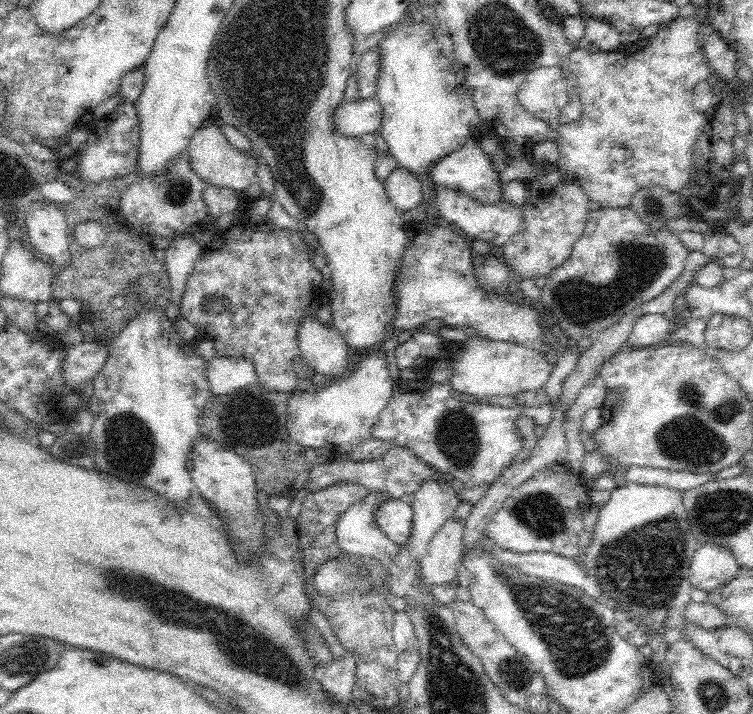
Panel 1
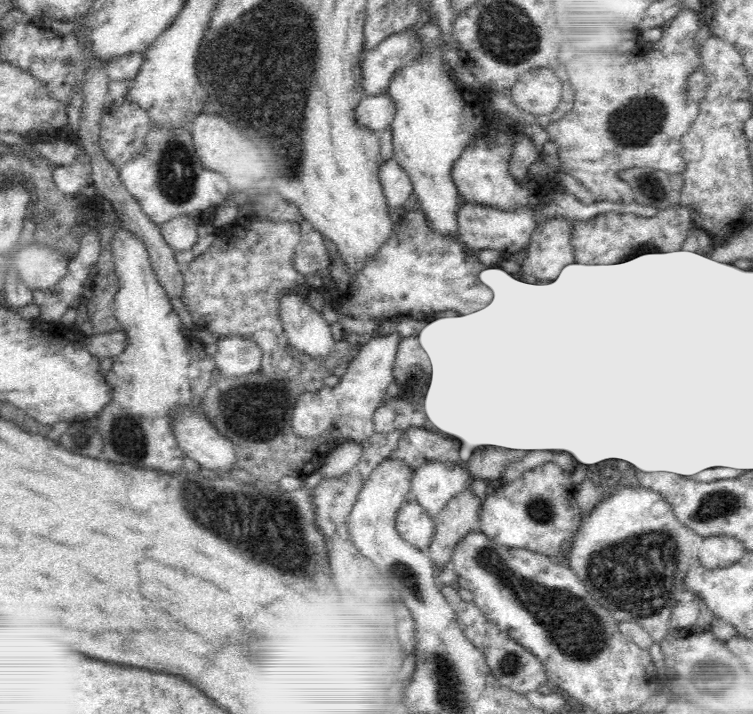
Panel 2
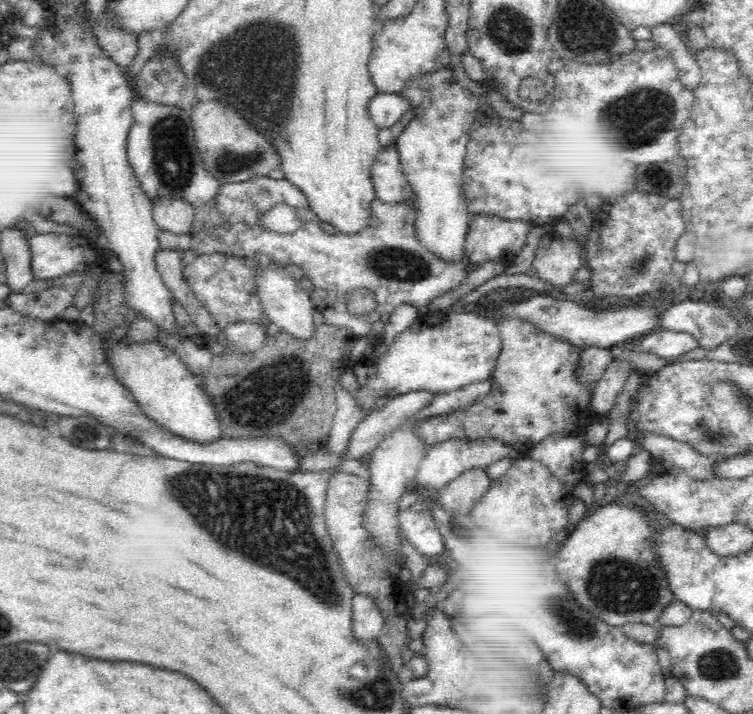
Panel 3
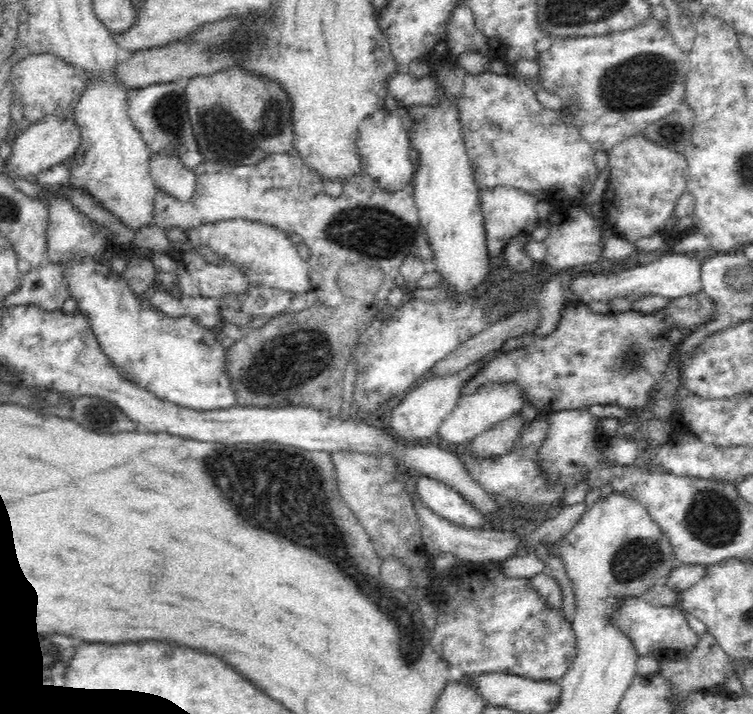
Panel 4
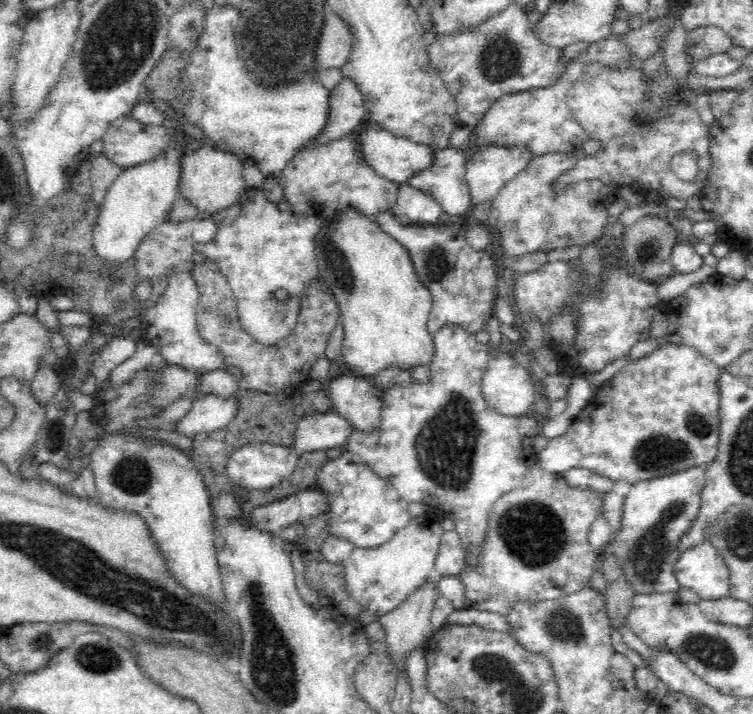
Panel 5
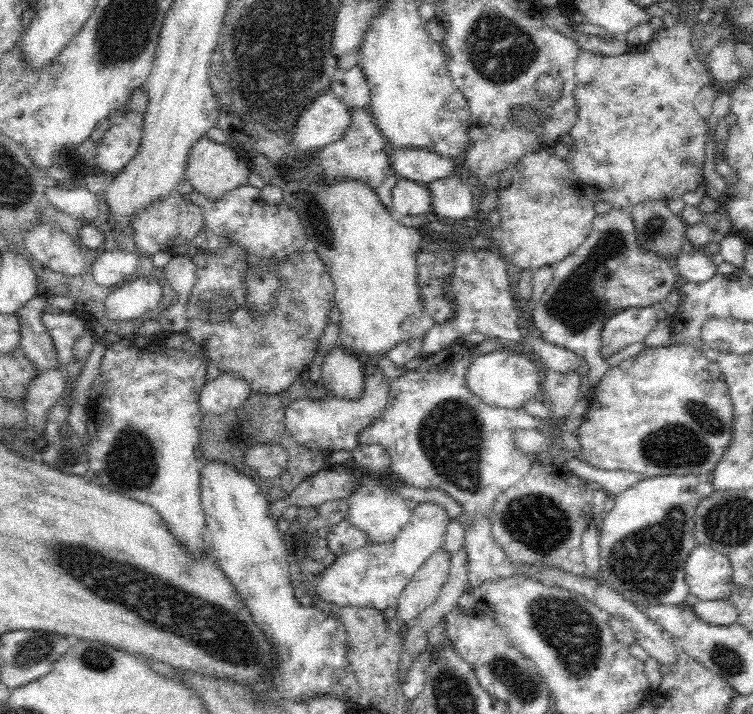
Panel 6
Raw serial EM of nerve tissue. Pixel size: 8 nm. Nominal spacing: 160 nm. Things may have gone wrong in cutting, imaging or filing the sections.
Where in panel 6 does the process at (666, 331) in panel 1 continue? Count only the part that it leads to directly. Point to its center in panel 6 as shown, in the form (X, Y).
(634, 325)

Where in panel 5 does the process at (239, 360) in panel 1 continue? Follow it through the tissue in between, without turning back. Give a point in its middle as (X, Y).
(209, 413)

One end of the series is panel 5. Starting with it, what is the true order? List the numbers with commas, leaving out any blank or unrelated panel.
5, 6, 1, 2, 3, 4

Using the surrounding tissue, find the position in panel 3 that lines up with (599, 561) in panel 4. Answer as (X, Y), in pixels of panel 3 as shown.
(577, 594)

